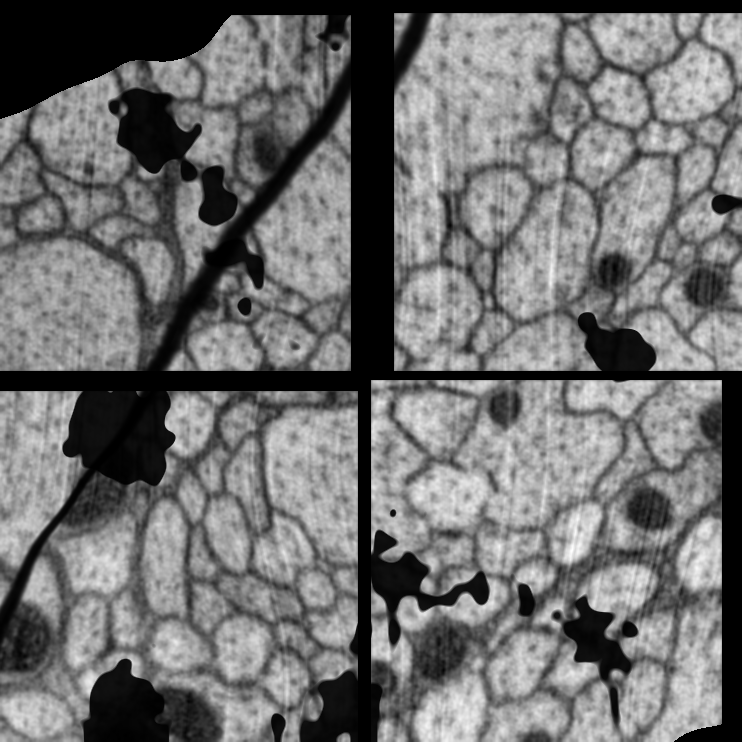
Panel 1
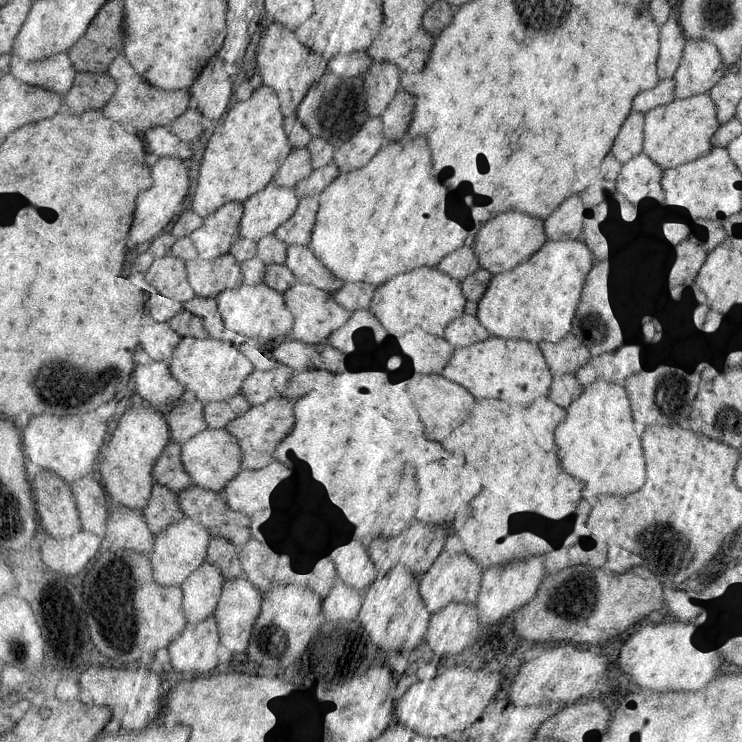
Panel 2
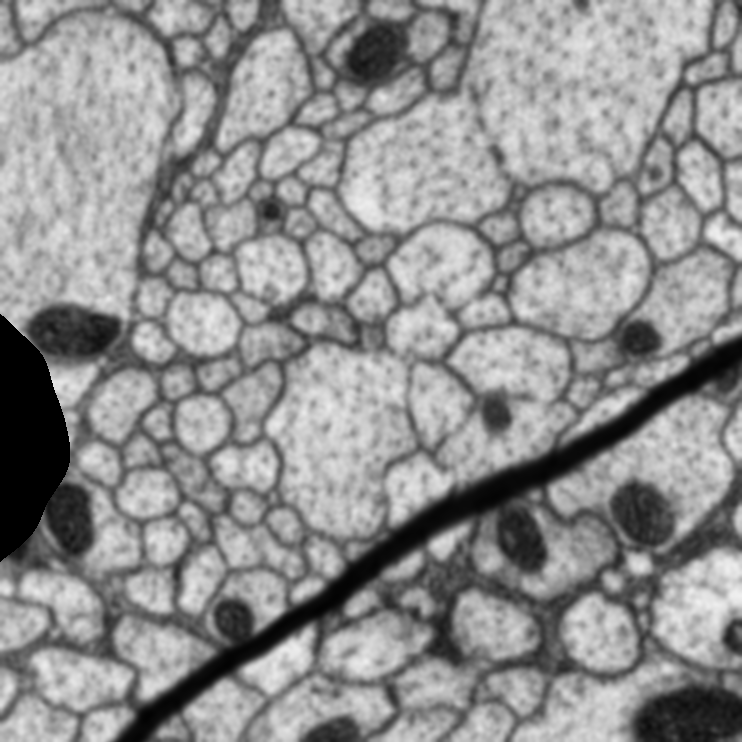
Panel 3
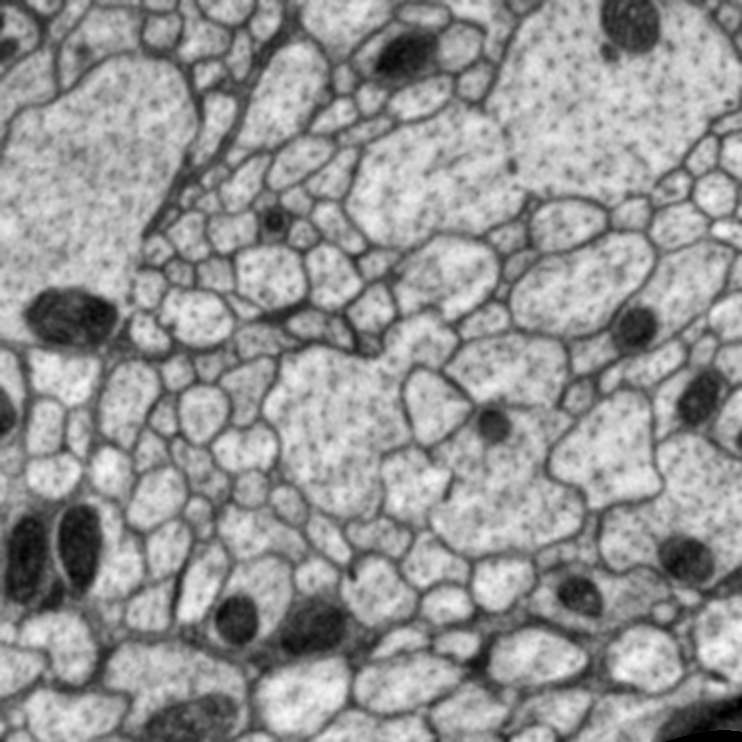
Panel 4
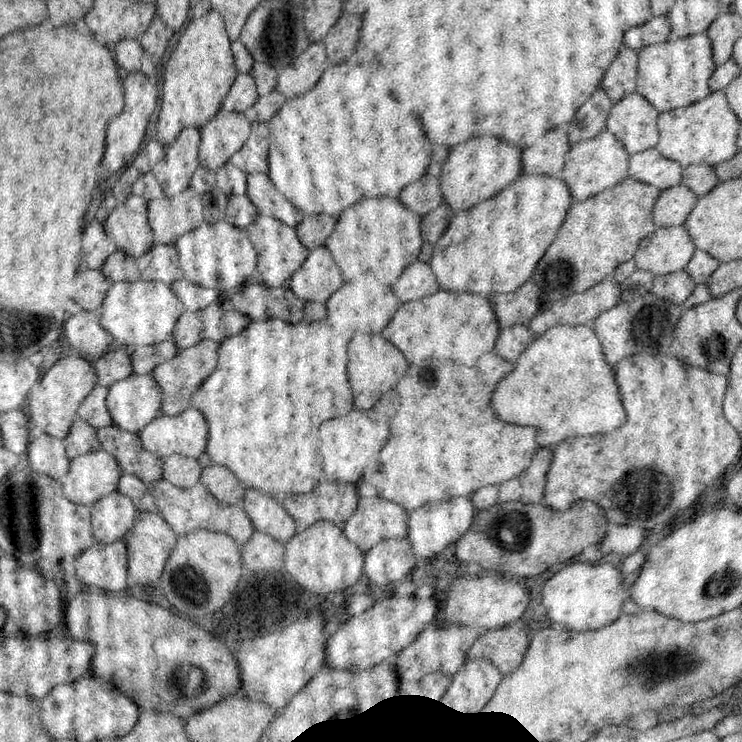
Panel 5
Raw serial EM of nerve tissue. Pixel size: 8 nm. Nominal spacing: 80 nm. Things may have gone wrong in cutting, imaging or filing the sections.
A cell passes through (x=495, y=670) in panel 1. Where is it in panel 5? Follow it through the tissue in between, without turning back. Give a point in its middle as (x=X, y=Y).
(x=377, y=636)

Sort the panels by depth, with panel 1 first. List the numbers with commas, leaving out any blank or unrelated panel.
1, 4, 3, 5, 2

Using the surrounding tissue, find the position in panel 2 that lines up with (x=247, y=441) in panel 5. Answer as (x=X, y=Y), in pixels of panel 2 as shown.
(x=335, y=491)

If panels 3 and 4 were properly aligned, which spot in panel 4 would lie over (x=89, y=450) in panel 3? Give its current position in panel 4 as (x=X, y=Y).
(x=106, y=455)

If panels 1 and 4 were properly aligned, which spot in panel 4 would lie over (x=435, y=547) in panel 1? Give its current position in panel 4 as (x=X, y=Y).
(x=373, y=527)

